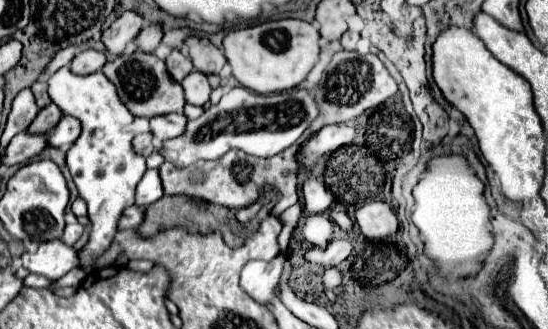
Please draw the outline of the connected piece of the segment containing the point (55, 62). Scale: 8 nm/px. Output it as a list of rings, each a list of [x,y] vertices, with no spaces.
[[[70,45],[70,47],[66,47],[66,49],[58,51],[46,69],[48,69],[50,73],[54,73],[54,71],[58,71],[60,67],[64,67],[64,65],[70,65],[74,55],[76,55],[76,47],[72,47],[72,45]]]

